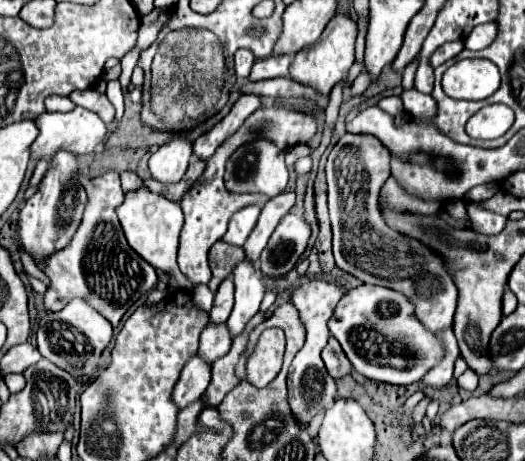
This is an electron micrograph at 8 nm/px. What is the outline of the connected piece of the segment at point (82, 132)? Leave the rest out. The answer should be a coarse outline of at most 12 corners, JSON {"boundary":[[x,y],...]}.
{"boundary":[[81,106],[43,112],[31,158],[61,148],[81,156],[107,140],[107,126]]}

